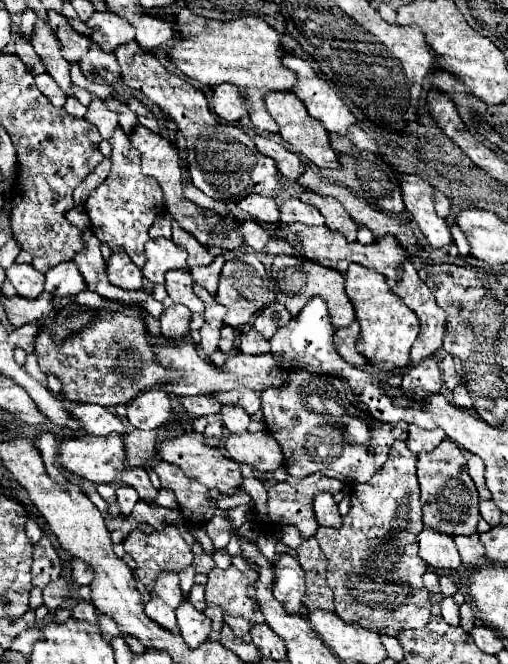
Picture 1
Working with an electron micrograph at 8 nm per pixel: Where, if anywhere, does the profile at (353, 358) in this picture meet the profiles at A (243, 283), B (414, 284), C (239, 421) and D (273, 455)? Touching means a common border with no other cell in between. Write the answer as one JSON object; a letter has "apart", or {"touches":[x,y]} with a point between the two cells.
{"A":"apart","B":"apart","C":"apart","D":"apart"}

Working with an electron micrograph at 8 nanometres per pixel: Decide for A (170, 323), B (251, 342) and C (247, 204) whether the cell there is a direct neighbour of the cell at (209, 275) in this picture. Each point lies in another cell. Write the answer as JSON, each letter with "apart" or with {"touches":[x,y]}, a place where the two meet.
{"A":"apart","B":"apart","C":"apart"}

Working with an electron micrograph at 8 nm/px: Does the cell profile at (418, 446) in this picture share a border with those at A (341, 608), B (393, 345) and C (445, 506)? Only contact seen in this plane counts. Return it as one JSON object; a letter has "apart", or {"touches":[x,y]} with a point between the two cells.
{"A":{"touches":[410,448]},"B":"apart","C":{"touches":[432,449]}}

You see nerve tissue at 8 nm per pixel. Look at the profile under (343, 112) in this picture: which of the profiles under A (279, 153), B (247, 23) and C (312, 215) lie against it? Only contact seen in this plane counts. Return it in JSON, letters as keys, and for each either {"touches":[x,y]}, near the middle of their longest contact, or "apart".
{"A":"apart","B":{"touches":[291,70]},"C":"apart"}

